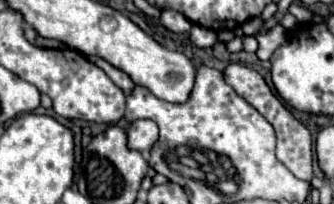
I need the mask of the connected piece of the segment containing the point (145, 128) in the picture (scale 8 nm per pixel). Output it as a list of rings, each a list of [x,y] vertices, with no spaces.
[[[138,119],[130,123],[128,131],[128,147],[134,151],[148,151],[158,141],[158,125],[150,119]]]

